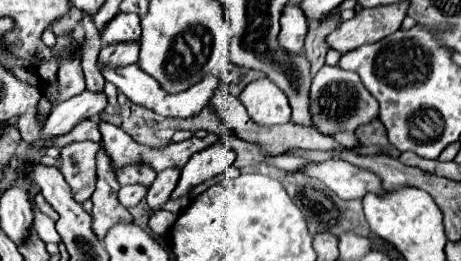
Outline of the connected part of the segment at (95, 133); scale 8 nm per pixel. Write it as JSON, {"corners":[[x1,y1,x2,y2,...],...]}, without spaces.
{"corners":[[80,121,80,125,76,125,76,129,72,129,72,133,64,133,64,137,56,137,56,141,50,141,54,147,64,147,64,145,68,145,68,143,72,143,72,141,86,141,86,139,90,139,90,141,100,141,102,137,100,137,100,131,98,131,98,125,94,123,94,121]]}

